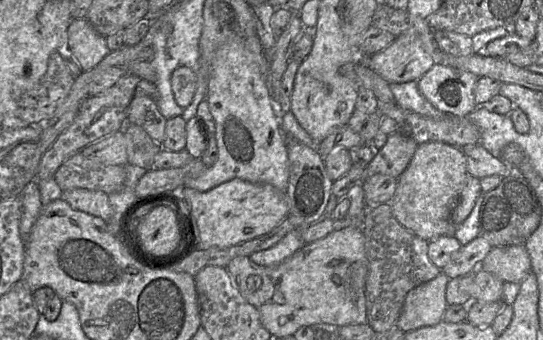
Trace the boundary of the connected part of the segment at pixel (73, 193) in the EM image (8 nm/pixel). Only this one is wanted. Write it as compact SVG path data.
M83 188L66 190L62 192L61 199L73 209L101 218L106 223L113 214L108 195L101 191Z

